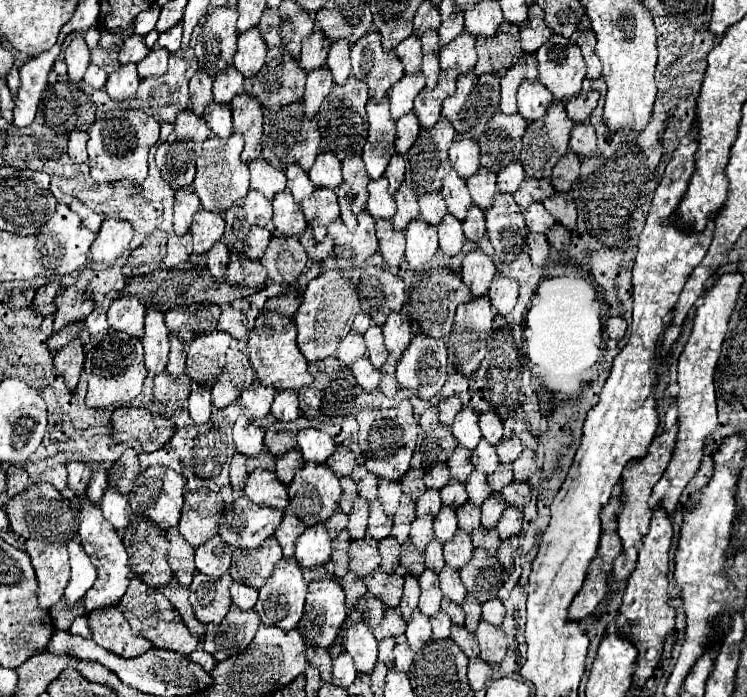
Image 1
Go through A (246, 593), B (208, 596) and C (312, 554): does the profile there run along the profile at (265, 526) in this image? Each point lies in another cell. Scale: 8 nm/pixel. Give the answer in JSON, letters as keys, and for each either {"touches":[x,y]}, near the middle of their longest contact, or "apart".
{"A":"apart","B":"apart","C":"apart"}

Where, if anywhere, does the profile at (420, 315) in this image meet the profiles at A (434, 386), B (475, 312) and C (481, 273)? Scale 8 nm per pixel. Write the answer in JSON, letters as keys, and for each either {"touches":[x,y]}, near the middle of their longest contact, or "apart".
{"A":{"touches":[429,337]},"B":{"touches":[454,316]},"C":{"touches":[465,285]}}

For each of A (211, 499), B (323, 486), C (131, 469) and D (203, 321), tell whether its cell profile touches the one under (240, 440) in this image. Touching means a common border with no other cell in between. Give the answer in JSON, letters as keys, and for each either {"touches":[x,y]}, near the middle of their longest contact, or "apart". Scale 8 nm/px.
{"A":"apart","B":"apart","C":"apart","D":"apart"}

